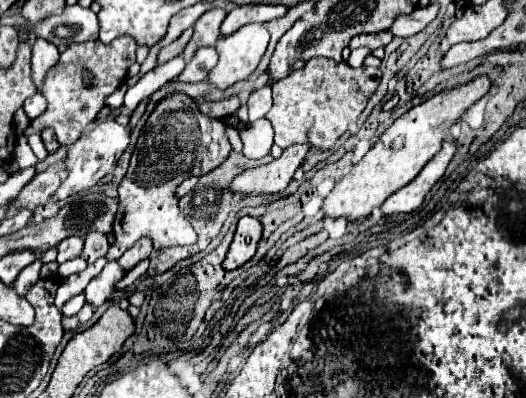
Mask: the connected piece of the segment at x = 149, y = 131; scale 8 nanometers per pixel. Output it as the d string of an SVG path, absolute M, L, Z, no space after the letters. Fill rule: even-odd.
M172 95L164 99L150 115L130 161L128 173L122 179L120 207L114 221L114 243L106 253L108 261L116 261L126 249L130 249L140 237L150 237L154 251L192 245L196 243L196 233L190 221L180 213L176 187L192 177L206 175L230 155L232 145L226 137L226 125L220 119L202 117L198 105L186 95Z

